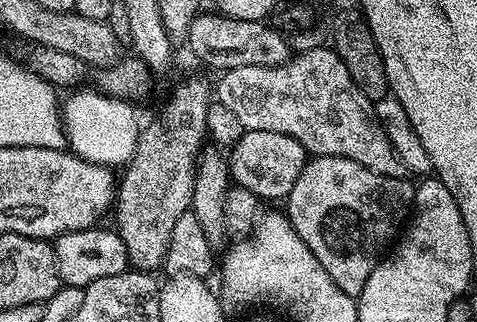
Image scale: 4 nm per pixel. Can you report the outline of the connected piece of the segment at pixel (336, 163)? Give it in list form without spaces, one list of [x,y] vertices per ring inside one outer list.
[[[313,156],[304,166],[302,175],[298,175],[298,183],[294,183],[294,187],[289,191],[286,204],[288,222],[292,224],[302,243],[310,247],[318,263],[326,267],[330,279],[338,283],[338,287],[347,297],[359,298],[362,287],[366,287],[370,271],[374,271],[374,267],[382,259],[380,249],[387,250],[397,240],[413,208],[414,185],[404,177],[378,175],[362,167],[362,163],[354,163],[345,157]]]

